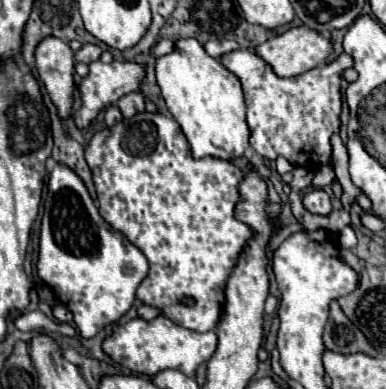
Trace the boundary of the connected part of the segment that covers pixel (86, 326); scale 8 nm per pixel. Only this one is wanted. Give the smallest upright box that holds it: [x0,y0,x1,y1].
[38,163,148,339]

